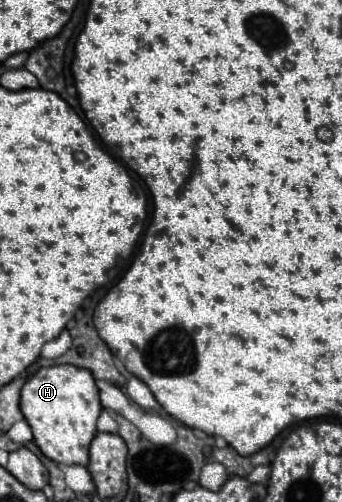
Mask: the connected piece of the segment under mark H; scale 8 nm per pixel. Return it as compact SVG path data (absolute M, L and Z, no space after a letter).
M54 365L38 369L22 387L20 411L28 421L34 443L48 459L64 465L86 465L88 445L96 435L96 419L102 411L98 387L88 369Z

